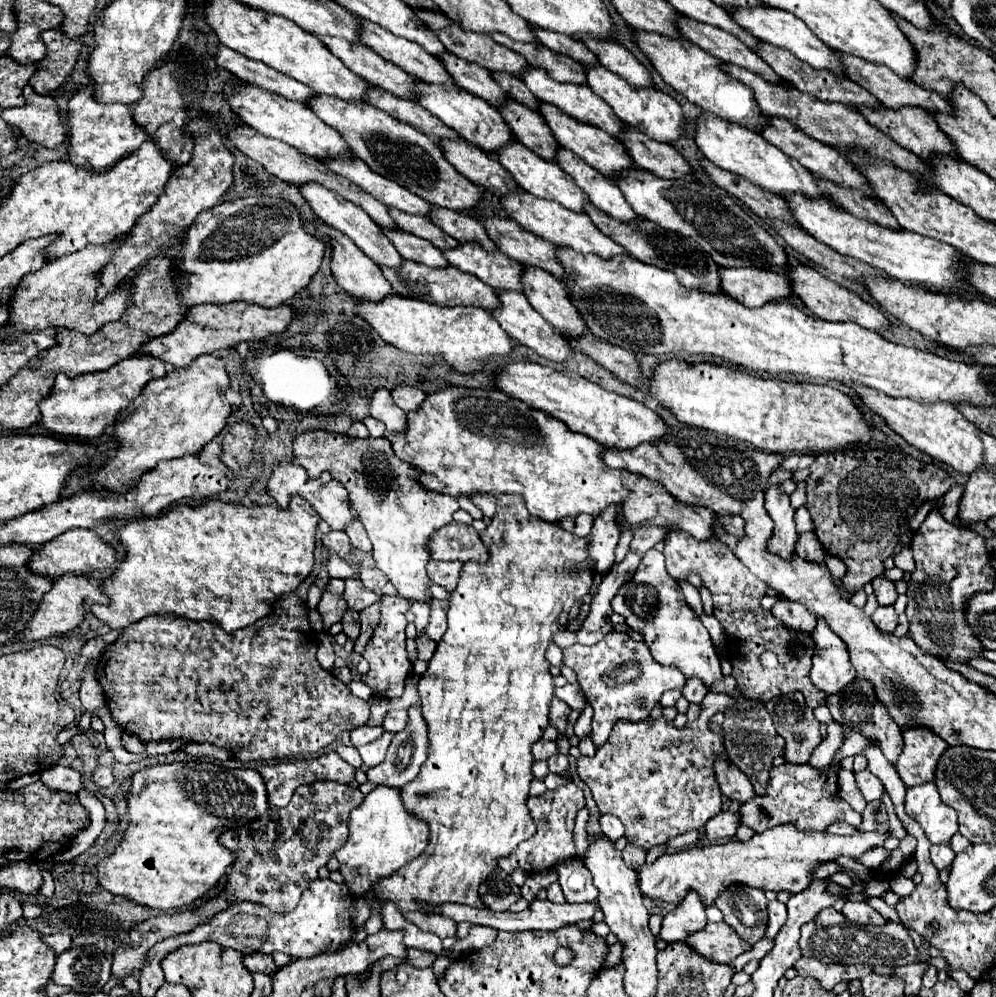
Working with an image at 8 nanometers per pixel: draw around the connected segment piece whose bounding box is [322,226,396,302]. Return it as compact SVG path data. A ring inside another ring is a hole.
M322 226L322 230L332 238L332 262L330 262L330 268L332 268L332 274L336 278L336 282L348 292L352 294L354 298L362 300L362 302L382 302L386 296L392 296L396 294L392 284L384 278L382 270L378 264L370 262L370 258L354 246L354 242L344 236L342 232L330 228L330 226Z

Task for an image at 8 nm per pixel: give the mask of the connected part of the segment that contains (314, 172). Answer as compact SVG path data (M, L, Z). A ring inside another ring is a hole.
M240 124L234 132L230 132L230 134L228 134L228 140L232 140L234 146L240 148L248 158L260 162L260 164L262 164L270 174L274 174L276 178L280 178L280 180L284 180L284 182L292 182L292 184L296 184L296 186L316 182L316 184L320 184L320 186L324 186L324 188L336 192L336 194L342 196L344 200L348 200L348 202L352 202L352 204L360 206L362 210L366 210L368 216L370 216L378 226L388 228L388 230L398 228L398 224L390 218L390 212L388 212L388 208L386 208L384 204L378 204L378 200L374 200L372 196L366 196L366 192L362 192L362 188L354 188L354 184L350 184L346 178L342 178L342 176L330 172L330 168L326 168L324 162L320 162L320 160L310 160L310 156L302 156L302 152L294 152L294 148L290 148L288 144L282 144L280 140L274 140L274 138L266 138L266 136L262 136L260 132L254 132L254 130L252 130L250 126L246 126L246 124Z

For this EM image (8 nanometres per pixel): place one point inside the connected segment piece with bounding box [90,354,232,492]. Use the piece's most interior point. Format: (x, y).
(177, 414)

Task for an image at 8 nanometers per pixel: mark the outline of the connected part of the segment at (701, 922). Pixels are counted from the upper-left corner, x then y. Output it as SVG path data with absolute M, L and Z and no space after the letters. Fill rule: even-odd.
M688 892L686 898L678 904L678 908L664 916L660 938L668 942L684 940L686 932L694 932L704 926L706 926L704 904L700 902L700 896L696 892Z

